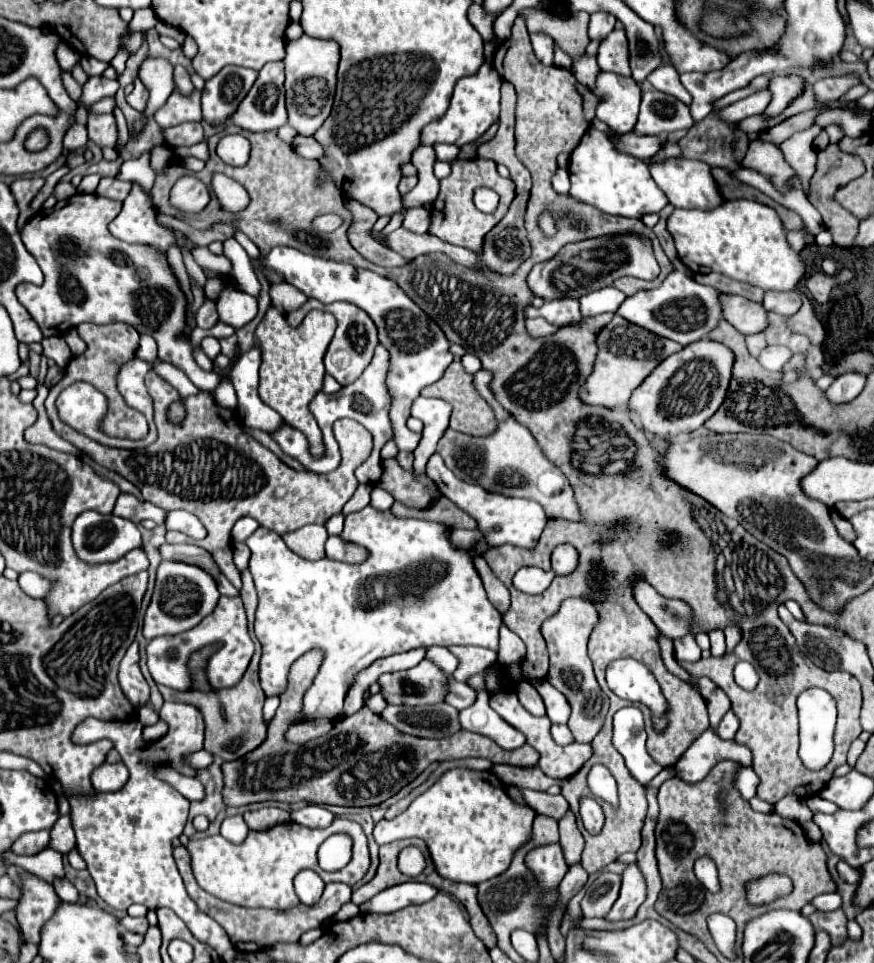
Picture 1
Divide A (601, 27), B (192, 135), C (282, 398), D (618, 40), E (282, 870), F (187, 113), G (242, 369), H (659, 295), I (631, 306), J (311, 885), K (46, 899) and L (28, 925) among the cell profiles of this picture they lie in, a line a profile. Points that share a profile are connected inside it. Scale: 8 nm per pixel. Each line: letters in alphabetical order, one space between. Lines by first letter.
A
B
C
D
E
F
G
H I
J
K L

